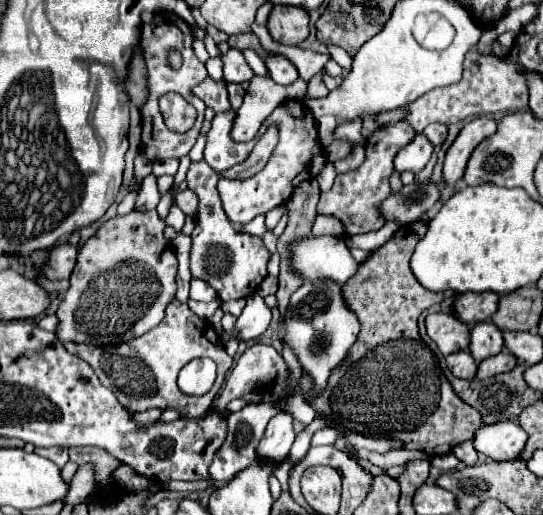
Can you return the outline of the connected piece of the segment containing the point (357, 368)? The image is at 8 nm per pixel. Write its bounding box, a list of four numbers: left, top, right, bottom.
[300,222,482,458]

